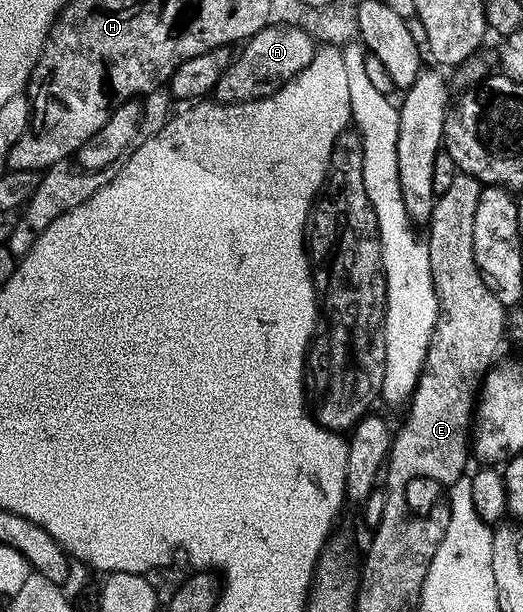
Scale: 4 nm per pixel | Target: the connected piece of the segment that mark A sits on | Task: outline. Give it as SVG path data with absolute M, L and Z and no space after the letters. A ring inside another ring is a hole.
M270 24L264 26L258 34L248 39L240 47L240 50L241 55L238 53L232 59L230 66L223 72L223 76L217 84L215 89L216 101L232 104L234 102L254 102L260 98L271 96L279 88L288 84L299 72L303 72L303 68L307 68L307 64L311 64L315 53L315 40L306 30L300 30L297 26Z

